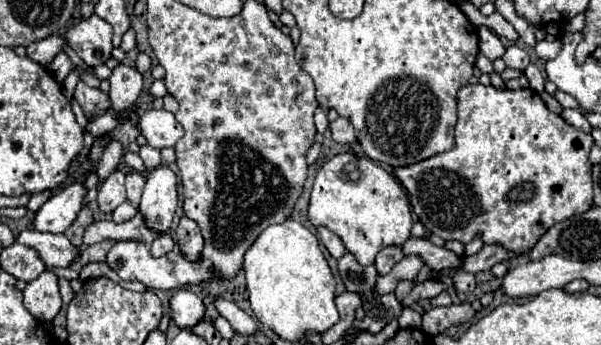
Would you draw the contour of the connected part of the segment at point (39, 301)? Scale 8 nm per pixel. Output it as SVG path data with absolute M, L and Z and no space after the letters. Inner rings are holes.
M46 269L38 279L30 281L24 289L24 307L44 323L50 323L60 311L62 299L58 293L58 277Z

